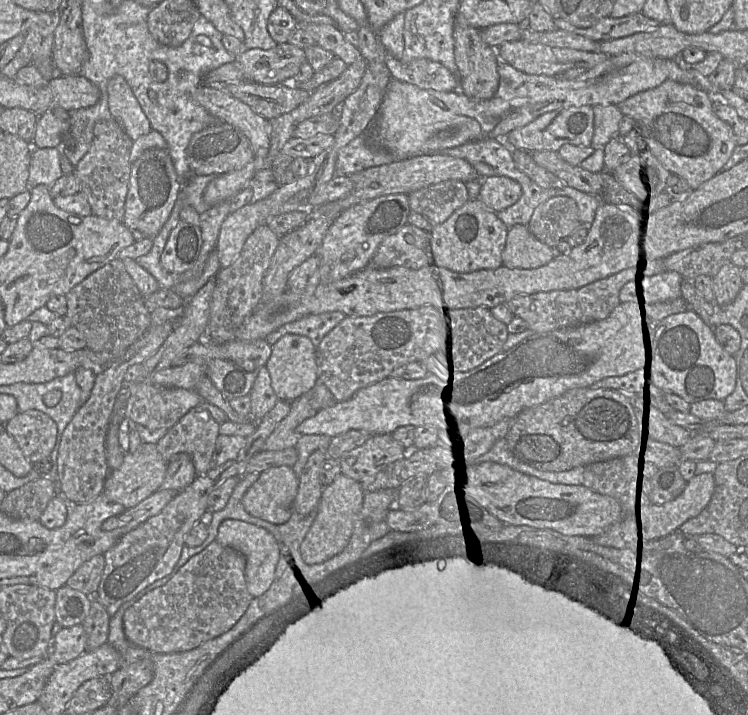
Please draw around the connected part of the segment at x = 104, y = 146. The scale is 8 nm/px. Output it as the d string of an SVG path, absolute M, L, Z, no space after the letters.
M115 119L95 123L89 150L77 163L74 171L80 182L80 192L85 195L91 207L91 215L123 220L133 164L129 159L132 145L132 139Z

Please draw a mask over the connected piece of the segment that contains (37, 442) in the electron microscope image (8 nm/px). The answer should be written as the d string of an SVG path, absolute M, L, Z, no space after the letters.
M27 410L18 413L5 424L5 430L15 439L25 457L30 462L48 458L56 445L57 424L51 417L39 410Z

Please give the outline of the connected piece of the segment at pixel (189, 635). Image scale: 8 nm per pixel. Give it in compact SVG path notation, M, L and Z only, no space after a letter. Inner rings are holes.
M217 540L182 565L170 580L134 601L123 616L126 637L156 653L191 650L228 631L254 598L247 590L246 558Z

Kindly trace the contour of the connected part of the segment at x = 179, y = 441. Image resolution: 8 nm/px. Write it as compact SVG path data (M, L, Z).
M200 404L169 428L156 446L166 461L178 453L188 453L196 473L202 475L213 468L213 453L219 435L220 423Z

